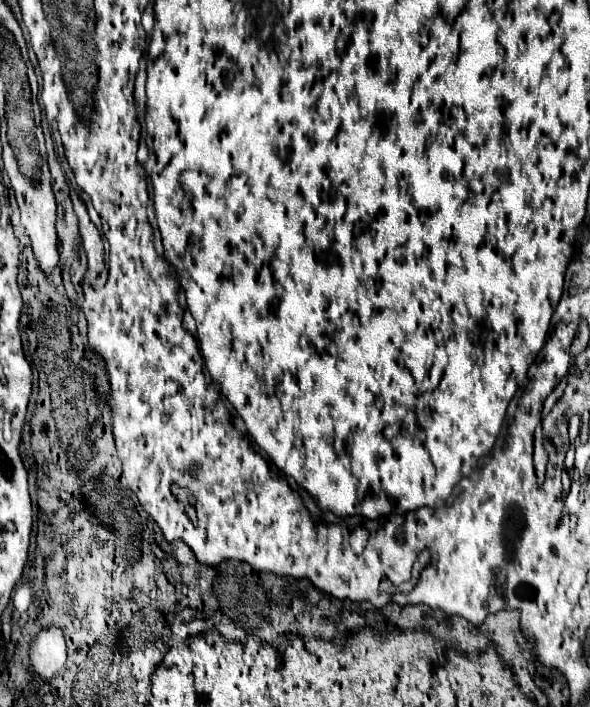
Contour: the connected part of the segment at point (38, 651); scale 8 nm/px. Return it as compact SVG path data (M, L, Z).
M47 628L31 644L31 668L45 680L51 680L65 664L65 638L61 628Z

